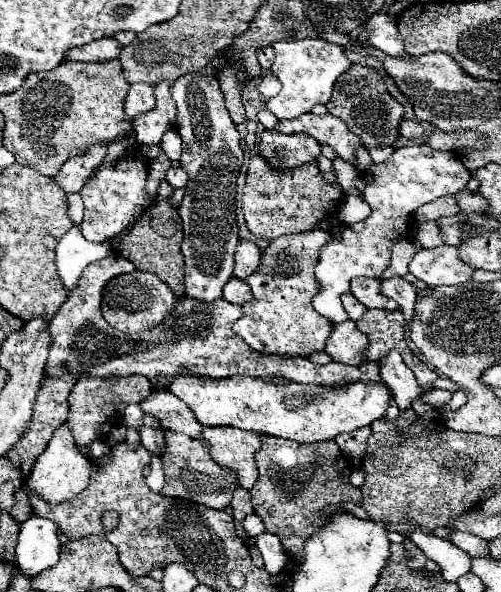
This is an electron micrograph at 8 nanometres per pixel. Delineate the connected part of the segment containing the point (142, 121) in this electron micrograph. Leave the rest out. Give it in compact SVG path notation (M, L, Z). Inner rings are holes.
M171 83L155 85L155 97L157 97L155 109L141 115L135 121L135 137L139 143L157 145L157 143L161 143L163 133L173 127L177 111L175 111L175 103L171 99L169 87L171 87Z

